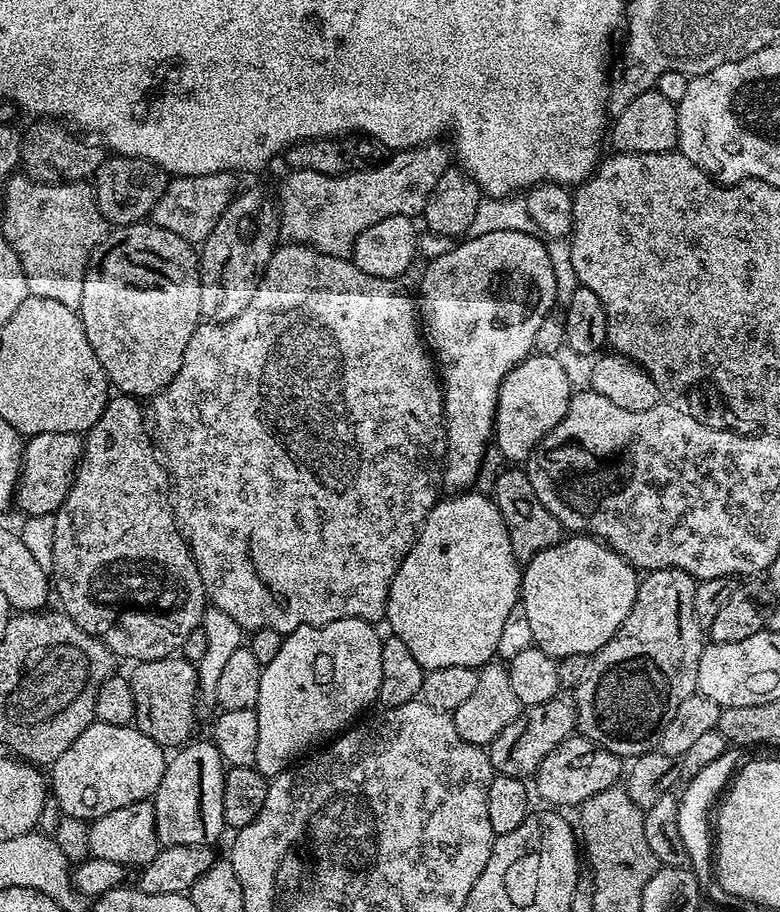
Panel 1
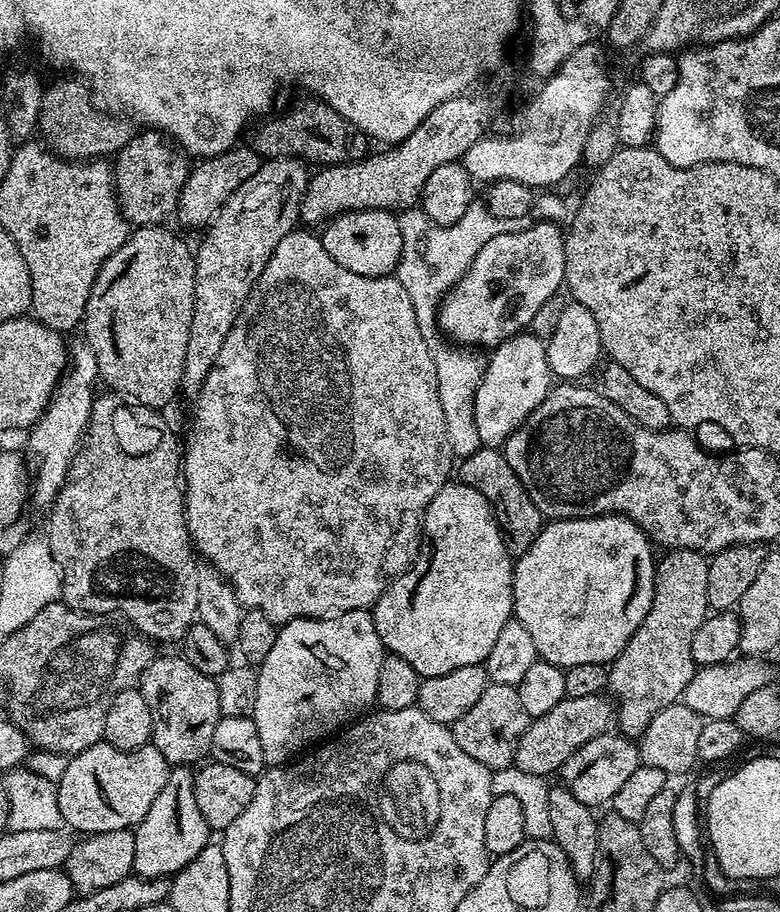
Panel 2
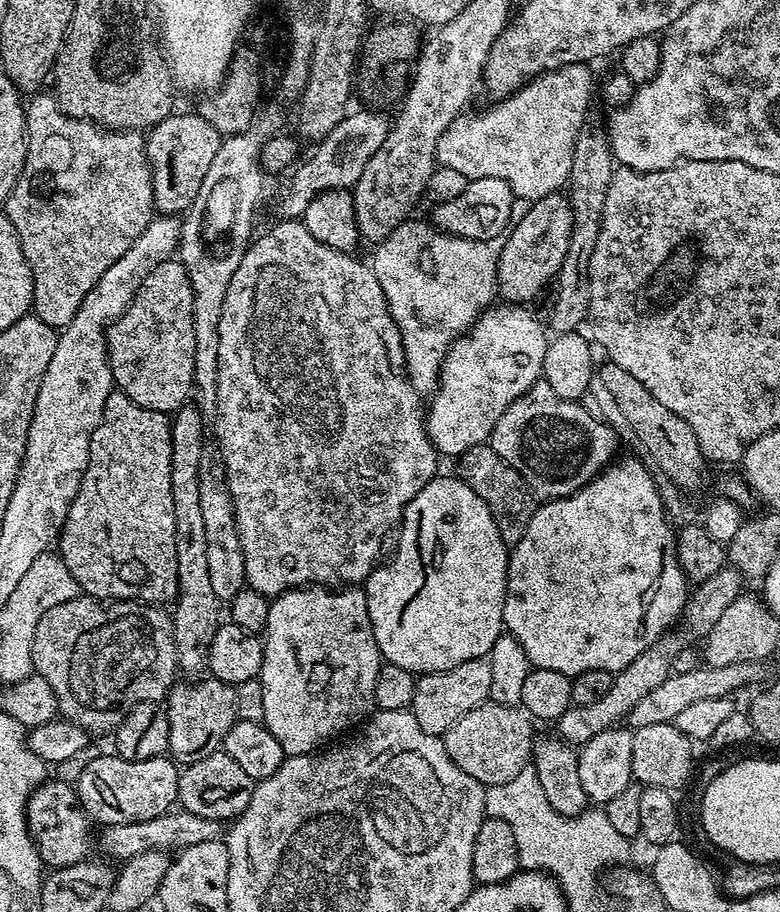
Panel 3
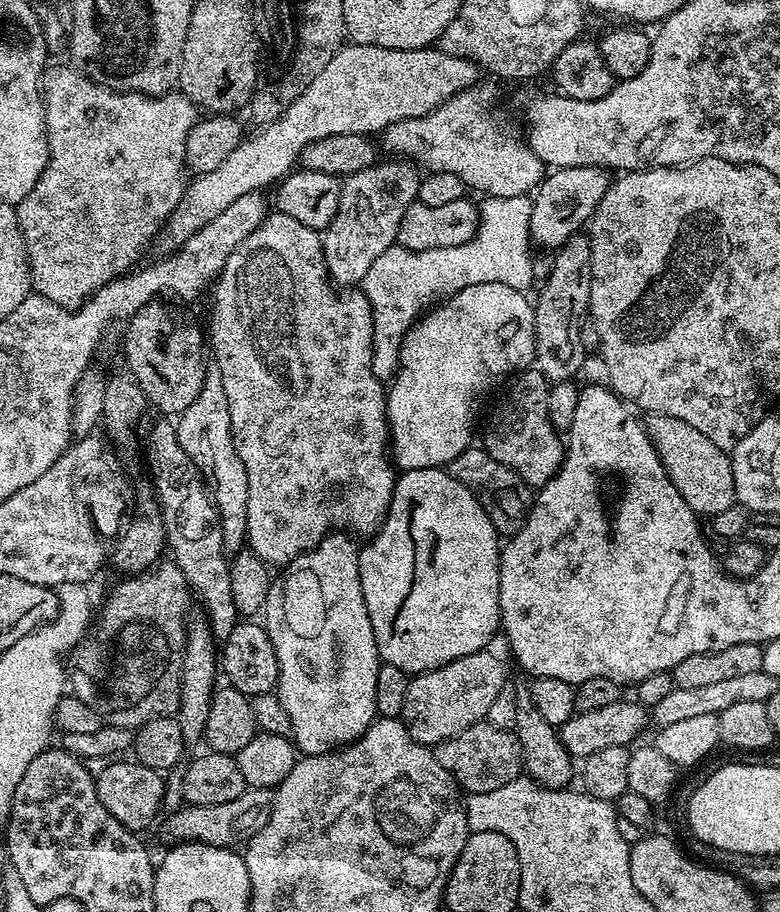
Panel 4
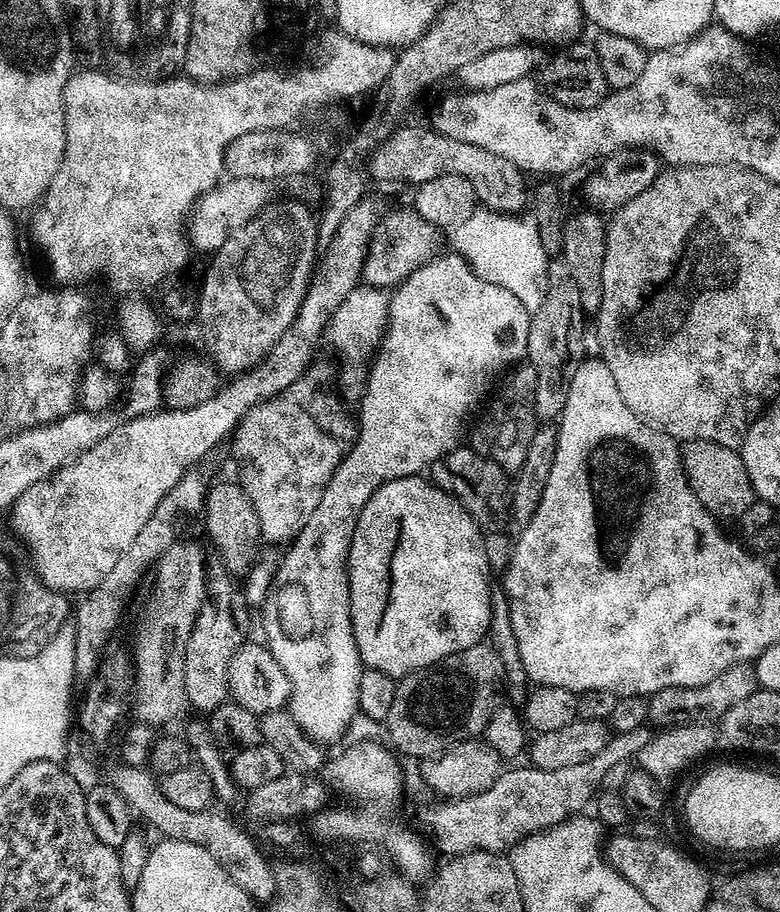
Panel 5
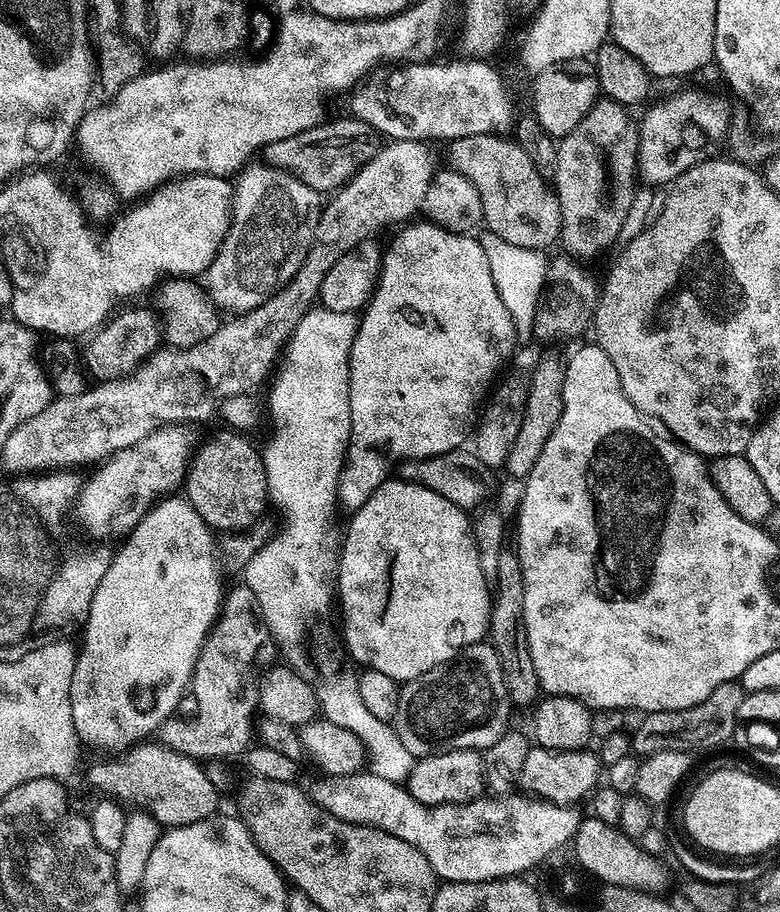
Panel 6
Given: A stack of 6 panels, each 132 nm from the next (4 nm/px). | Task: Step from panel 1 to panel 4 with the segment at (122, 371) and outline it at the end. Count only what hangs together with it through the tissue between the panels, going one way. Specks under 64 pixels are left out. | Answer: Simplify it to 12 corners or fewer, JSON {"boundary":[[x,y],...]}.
{"boundary":[[168,304],[124,332],[127,375],[176,418],[204,381],[206,340]]}

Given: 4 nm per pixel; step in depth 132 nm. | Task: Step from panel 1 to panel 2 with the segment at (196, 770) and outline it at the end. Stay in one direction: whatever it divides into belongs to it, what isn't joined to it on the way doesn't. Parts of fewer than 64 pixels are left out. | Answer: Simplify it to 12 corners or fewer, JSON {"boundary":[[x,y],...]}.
{"boundary":[[188,766],[135,829],[133,873],[170,878],[210,843]]}

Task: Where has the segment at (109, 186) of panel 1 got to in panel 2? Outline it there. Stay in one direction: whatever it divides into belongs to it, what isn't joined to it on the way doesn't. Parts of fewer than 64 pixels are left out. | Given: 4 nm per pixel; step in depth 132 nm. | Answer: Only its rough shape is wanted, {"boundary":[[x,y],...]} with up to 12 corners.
{"boundary":[[137,131],[114,157],[116,200],[132,226],[175,213],[189,157]]}

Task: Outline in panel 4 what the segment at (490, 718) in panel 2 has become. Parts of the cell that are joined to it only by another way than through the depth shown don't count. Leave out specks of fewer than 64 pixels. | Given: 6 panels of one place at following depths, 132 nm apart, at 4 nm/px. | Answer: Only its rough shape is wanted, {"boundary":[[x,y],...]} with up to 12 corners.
{"boundary":[[481,722],[435,745],[465,793],[521,775],[515,731]]}

